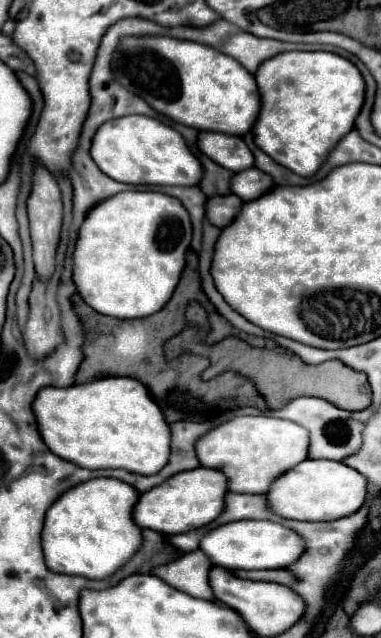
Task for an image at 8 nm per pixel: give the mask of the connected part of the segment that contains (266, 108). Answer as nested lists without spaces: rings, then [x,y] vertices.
[[[285,52],[265,60],[255,80],[261,94],[261,110],[251,130],[255,144],[295,174],[313,176],[333,146],[353,130],[365,96],[361,72],[333,52]]]

